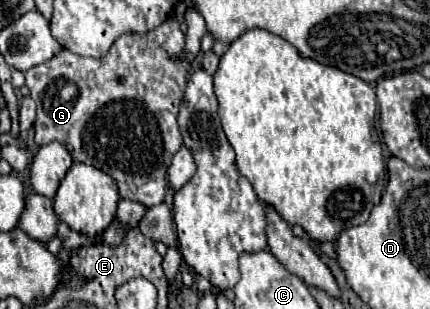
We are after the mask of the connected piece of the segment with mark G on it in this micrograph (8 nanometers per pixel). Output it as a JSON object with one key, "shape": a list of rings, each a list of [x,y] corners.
{"shape":[[[168,18],[148,34],[120,34],[104,58],[84,58],[62,48],[48,62],[26,70],[26,86],[36,102],[36,142],[60,142],[68,148],[74,162],[94,164],[94,168],[110,174],[118,182],[120,198],[156,206],[164,202],[166,170],[172,156],[182,146],[182,136],[176,124],[184,86],[190,72],[190,60],[184,56],[184,32],[176,18]]]}

